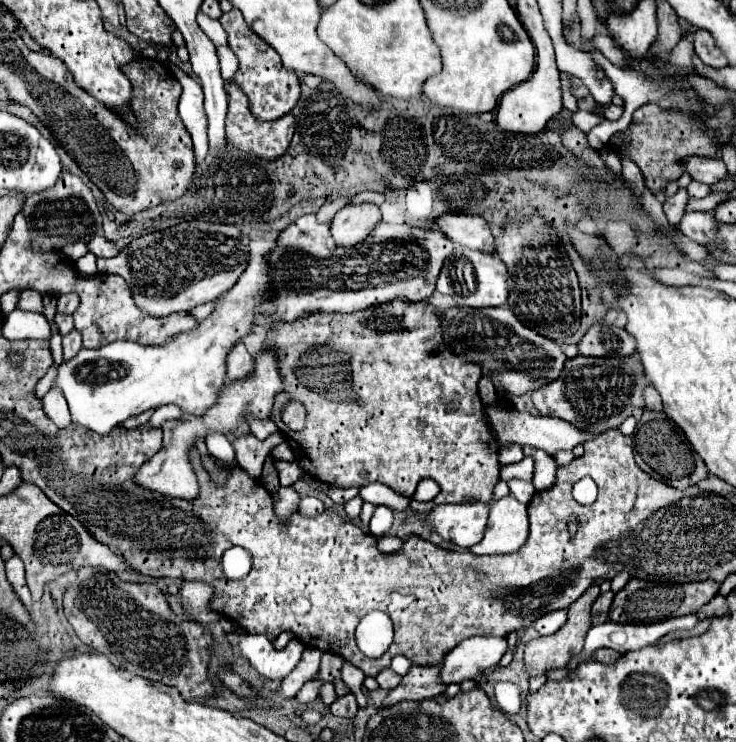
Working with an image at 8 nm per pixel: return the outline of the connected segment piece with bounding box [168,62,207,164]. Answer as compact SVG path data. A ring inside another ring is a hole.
M168 64L169 70L175 74L177 82L183 86L181 102L179 102L179 116L189 130L193 138L193 152L197 158L197 164L201 164L207 156L207 116L203 110L203 90L201 84L193 78L189 78L179 66Z

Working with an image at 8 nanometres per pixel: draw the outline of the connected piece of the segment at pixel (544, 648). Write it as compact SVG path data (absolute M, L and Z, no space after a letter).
M599 584L589 586L589 588L569 606L569 620L567 620L567 624L565 624L559 632L555 632L555 634L551 634L551 636L539 636L539 638L535 638L535 640L531 640L531 642L525 644L525 658L523 658L523 662L525 662L525 672L527 672L529 676L541 676L541 674L545 674L545 672L549 672L549 670L565 668L565 666L569 664L569 660L581 652L581 648L583 648L583 638L585 638L587 630L591 628L589 610L591 610L591 604L595 602L597 596L599 596Z

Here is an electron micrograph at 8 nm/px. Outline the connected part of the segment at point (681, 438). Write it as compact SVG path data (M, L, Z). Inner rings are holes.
M659 416L653 418L645 424L641 424L633 436L635 442L635 456L637 456L637 464L653 478L677 488L677 490L685 490L689 486L693 486L695 482L703 480L705 476L709 476L707 466L703 464L703 460L697 456L697 452L691 448L689 440L685 438L683 430L669 418Z

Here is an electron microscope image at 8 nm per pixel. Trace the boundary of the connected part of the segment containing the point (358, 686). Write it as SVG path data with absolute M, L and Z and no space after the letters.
M343 662L343 668L341 668L341 674L343 674L343 682L345 686L355 694L359 707L367 706L367 699L362 692L363 680L365 680L365 674L361 670L357 670L357 666L349 664L349 662Z

